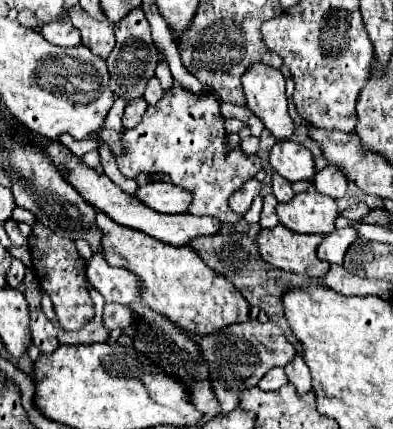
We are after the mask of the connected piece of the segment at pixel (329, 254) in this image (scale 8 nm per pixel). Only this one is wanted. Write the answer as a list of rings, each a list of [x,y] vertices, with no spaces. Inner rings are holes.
[[[353,226],[335,230],[331,236],[325,236],[323,242],[317,248],[319,260],[325,260],[329,264],[343,264],[343,256],[351,242],[357,240],[357,232]]]

